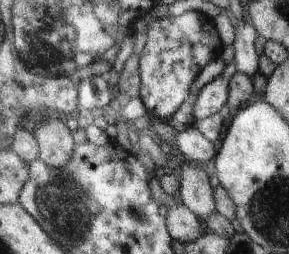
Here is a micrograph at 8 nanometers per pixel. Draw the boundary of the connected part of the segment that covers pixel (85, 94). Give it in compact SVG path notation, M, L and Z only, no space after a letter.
M103 76L85 78L80 88L79 111L85 114L97 114L108 107L116 96L116 91Z

